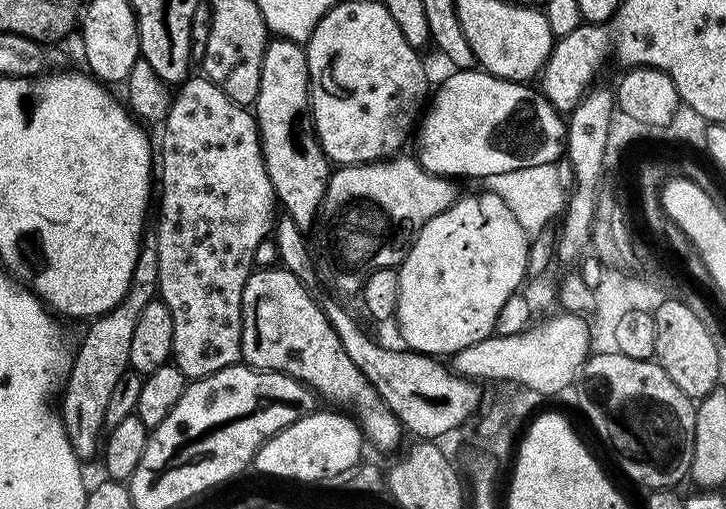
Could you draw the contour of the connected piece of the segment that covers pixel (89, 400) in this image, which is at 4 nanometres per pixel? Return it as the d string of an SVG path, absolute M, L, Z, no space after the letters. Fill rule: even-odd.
M155 243L143 245L138 254L138 262L134 266L132 284L128 292L110 311L97 316L84 332L80 340L80 349L75 349L72 357L72 367L62 384L64 397L58 404L58 415L64 424L66 438L74 450L74 454L82 462L97 459L102 448L102 437L106 432L104 419L106 405L110 402L110 393L114 390L118 378L129 371L130 344L134 337L134 328L148 303L157 299L158 289L158 254Z

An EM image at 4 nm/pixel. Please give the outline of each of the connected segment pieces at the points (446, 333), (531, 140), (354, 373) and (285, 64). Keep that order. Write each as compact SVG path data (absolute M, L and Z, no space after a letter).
M491 190L483 191L478 193L477 196L461 195L446 210L442 210L442 214L430 218L430 222L423 224L411 241L410 247L405 251L403 260L398 265L400 277L398 278L398 306L396 307L394 324L400 327L401 338L408 343L405 345L413 352L423 352L424 355L433 358L448 358L455 353L466 350L466 346L474 346L478 342L482 342L486 337L495 333L495 319L498 318L498 312L505 305L506 300L519 293L522 288L520 283L525 283L530 237L518 224L518 219L514 218L514 214L510 212L506 203L502 202L498 193Z
M478 68L459 69L452 72L453 73L450 76L443 80L437 92L435 89L429 106L427 107L416 132L416 152L414 152L414 154L420 165L422 165L427 172L434 173L436 176L446 176L449 178L472 176L474 178L479 178L479 180L485 180L490 175L504 174L522 168L557 163L559 161L559 156L561 159L566 148L567 125L565 119L561 116L561 113L557 112L556 108L545 99L542 92L521 81L500 79L497 76L490 75L488 72Z
M283 266L261 268L253 271L242 290L242 350L243 363L270 372L285 372L295 380L300 380L317 393L329 396L332 400L349 400L356 407L355 419L358 421L367 443L380 452L392 452L400 444L402 425L400 420L384 404L384 399L376 393L376 387L350 362L350 354L342 350L338 334L330 326L326 314L322 314L319 304L307 292L302 282L290 274Z
M279 38L269 39L262 58L262 78L254 105L266 174L276 191L279 207L302 229L317 223L326 194L330 161L318 142L312 121L312 92L308 89L308 54L304 44Z

